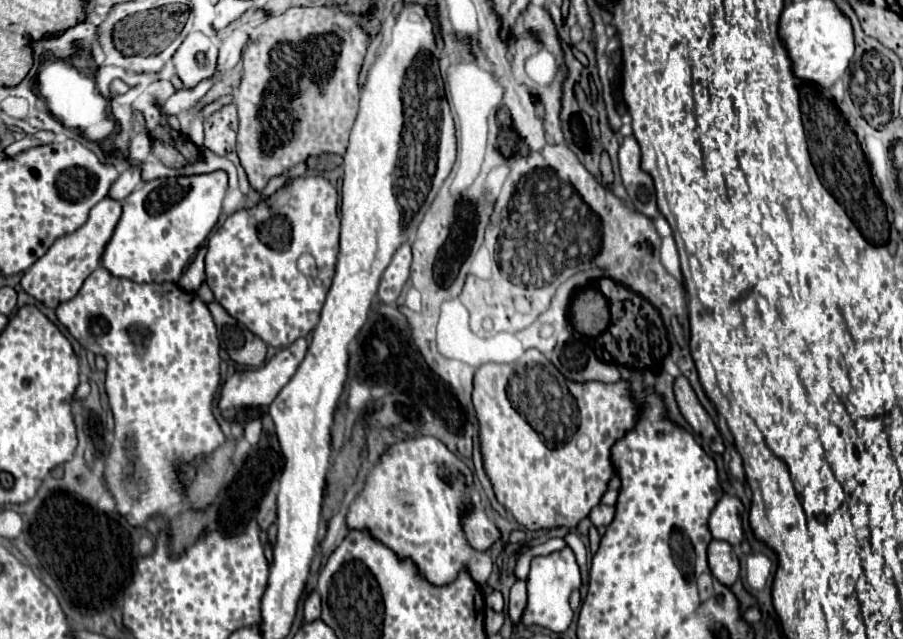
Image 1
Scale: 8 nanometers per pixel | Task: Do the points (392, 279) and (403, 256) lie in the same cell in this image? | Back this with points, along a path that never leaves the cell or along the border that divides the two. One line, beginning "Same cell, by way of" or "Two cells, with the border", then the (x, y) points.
Same cell, by way of (394, 280)

